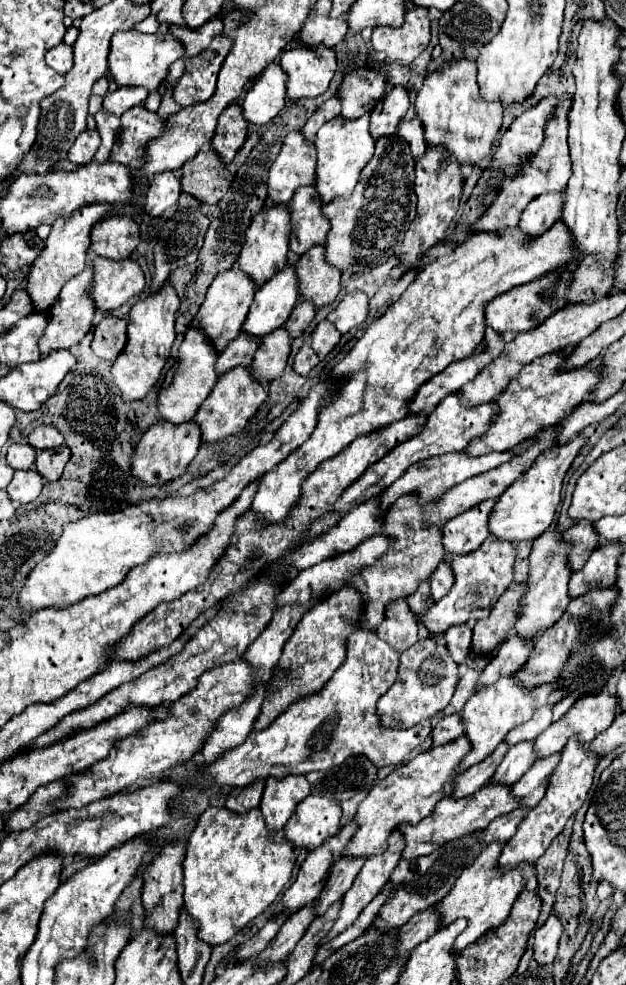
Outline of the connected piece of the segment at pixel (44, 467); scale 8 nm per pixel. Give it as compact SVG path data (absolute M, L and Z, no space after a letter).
M67 444L49 448L49 450L41 450L37 452L35 468L47 482L55 482L61 478L65 462L69 462L69 458L71 458L71 450L67 448Z

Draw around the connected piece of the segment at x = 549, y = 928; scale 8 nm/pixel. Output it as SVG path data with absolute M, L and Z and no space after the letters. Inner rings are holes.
M551 914L549 920L535 932L535 942L533 942L533 960L539 966L551 966L557 954L557 944L563 932L561 920Z

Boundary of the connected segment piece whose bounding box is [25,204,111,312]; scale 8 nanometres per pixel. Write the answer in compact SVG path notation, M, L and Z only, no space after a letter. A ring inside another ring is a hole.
M87 204L87 208L75 210L69 220L55 220L51 234L43 242L43 250L39 254L39 260L33 262L33 268L29 272L29 282L25 288L35 304L36 312L43 312L43 310L51 308L51 304L57 300L63 284L85 270L85 254L87 254L89 240L91 240L91 236L89 236L91 228L101 218L105 218L109 208L111 208L109 204Z

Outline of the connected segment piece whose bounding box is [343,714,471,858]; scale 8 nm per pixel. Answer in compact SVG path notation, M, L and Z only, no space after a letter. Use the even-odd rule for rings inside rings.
M459 714L445 716L443 720L439 720L435 724L435 728L431 732L433 746L437 746L437 748L431 748L431 750L419 754L417 758L409 760L407 764L395 768L385 780L377 782L369 790L367 798L357 808L355 822L359 828L343 850L345 858L371 858L371 856L383 854L385 840L397 826L417 824L427 814L431 814L431 808L435 808L435 804L443 796L451 794L451 788L453 788L451 784L457 776L455 770L457 770L459 762L463 760L463 756L471 750L471 746L467 744L467 738L461 734L463 734L463 724L459 722ZM441 744L445 744L445 746L441 746Z

